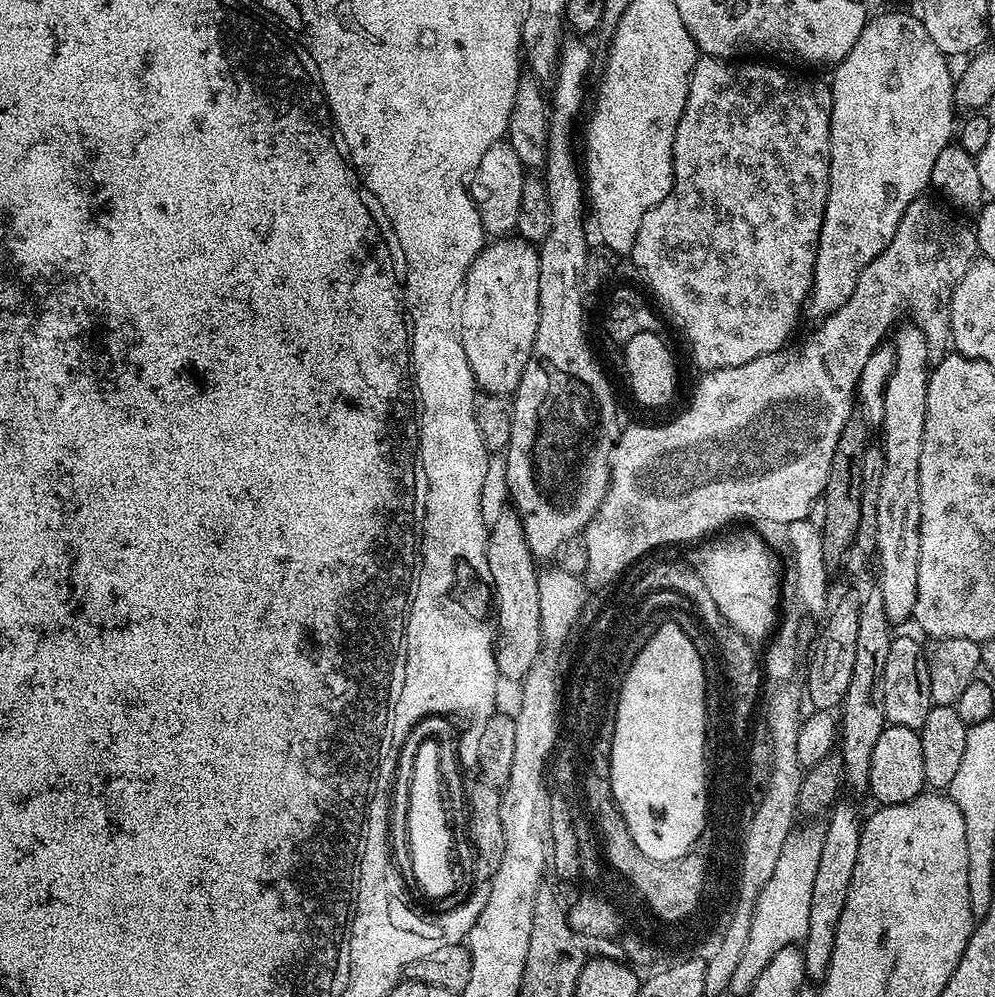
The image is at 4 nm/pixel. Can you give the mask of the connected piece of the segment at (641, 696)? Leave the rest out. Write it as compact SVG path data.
M665 622L657 624L655 632L645 642L640 653L634 657L628 668L628 682L620 700L619 729L618 734L614 736L614 756L610 760L609 775L614 784L614 794L620 796L618 810L622 814L622 818L626 818L626 826L630 830L630 838L634 838L634 846L638 846L638 850L642 850L642 854L649 852L653 858L674 858L679 852L684 852L684 844L692 844L692 828L696 828L700 824L700 800L707 798L706 776L700 769L700 744L704 738L702 712L704 711L705 686L703 676L702 658L699 657L692 637L684 628L682 630L676 624L665 624Z

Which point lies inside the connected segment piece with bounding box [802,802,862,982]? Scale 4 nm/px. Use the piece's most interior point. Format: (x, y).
(841, 839)

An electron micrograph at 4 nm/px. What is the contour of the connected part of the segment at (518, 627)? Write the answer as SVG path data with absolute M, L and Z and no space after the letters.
M515 510L495 513L488 528L488 545L483 567L490 570L494 615L496 617L496 671L508 680L523 681L524 676L540 659L542 630L538 606L538 561L532 555L520 516Z

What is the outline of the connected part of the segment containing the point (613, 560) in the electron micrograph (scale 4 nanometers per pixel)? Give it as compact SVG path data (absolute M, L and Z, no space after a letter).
M921 198L910 202L910 206L906 206L906 214L902 214L902 222L898 222L898 230L894 230L894 238L890 238L890 246L886 246L886 250L882 250L882 254L878 254L878 258L874 258L874 262L870 262L870 266L866 266L862 274L858 274L858 286L854 286L854 294L850 294L850 298L846 298L846 302L842 302L842 306L838 306L834 314L823 317L819 321L820 329L797 350L793 360L787 360L784 357L785 353L778 351L771 352L769 356L754 358L754 362L746 362L742 366L713 368L705 371L701 375L704 377L697 382L696 389L692 392L692 401L689 402L688 409L681 416L674 417L669 424L656 424L653 428L632 424L621 431L616 438L616 448L612 451L612 480L608 483L600 509L596 511L594 518L590 518L590 522L584 527L582 533L584 548L588 551L588 572L594 579L615 581L621 574L627 573L633 564L643 561L649 554L668 546L666 544L683 545L690 535L699 534L699 532L706 532L709 535L719 533L729 527L727 524L731 520L765 520L768 524L787 526L799 519L809 519L813 515L812 503L815 500L817 503L824 495L826 478L830 474L830 462L834 458L834 446L838 446L838 434L842 434L842 426L846 426L846 422L854 415L854 397L857 395L862 368L872 352L882 344L885 339L883 336L888 331L889 335L897 327L896 319L899 316L908 316L904 318L920 328L928 347L929 361L943 360L952 348L952 327L950 326L952 295L962 274L966 274L966 270L978 255L976 233L969 225L967 228L962 221L955 220L947 212L948 208L943 203L935 204L928 199Z

